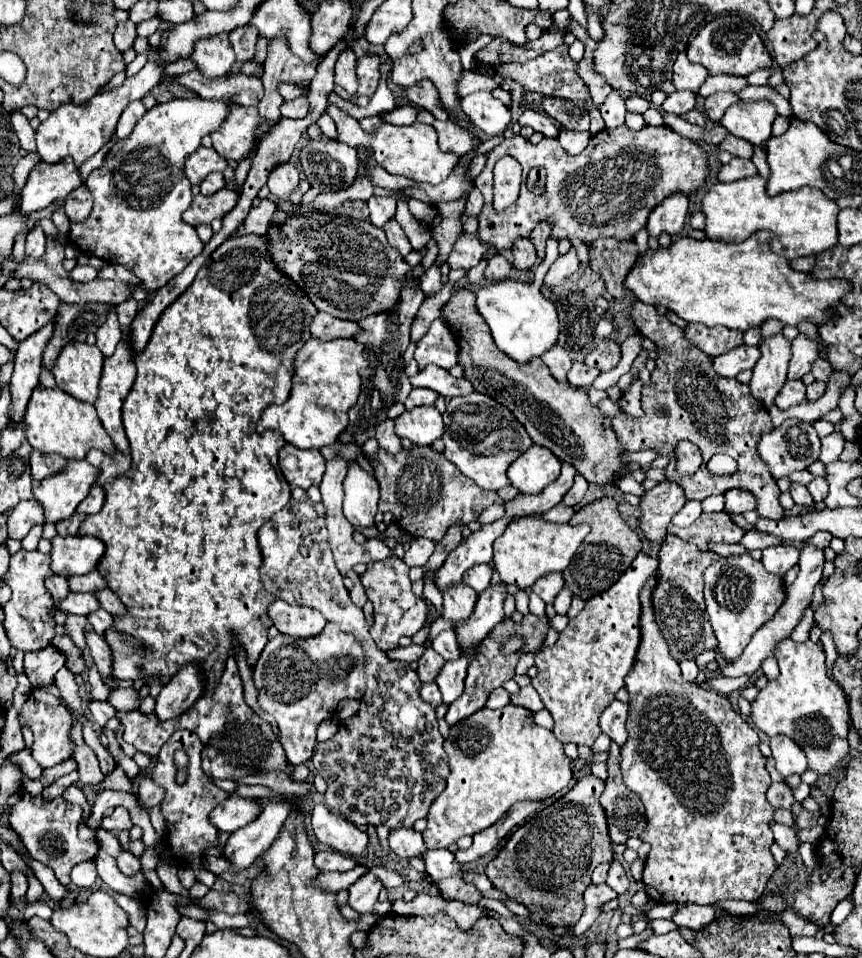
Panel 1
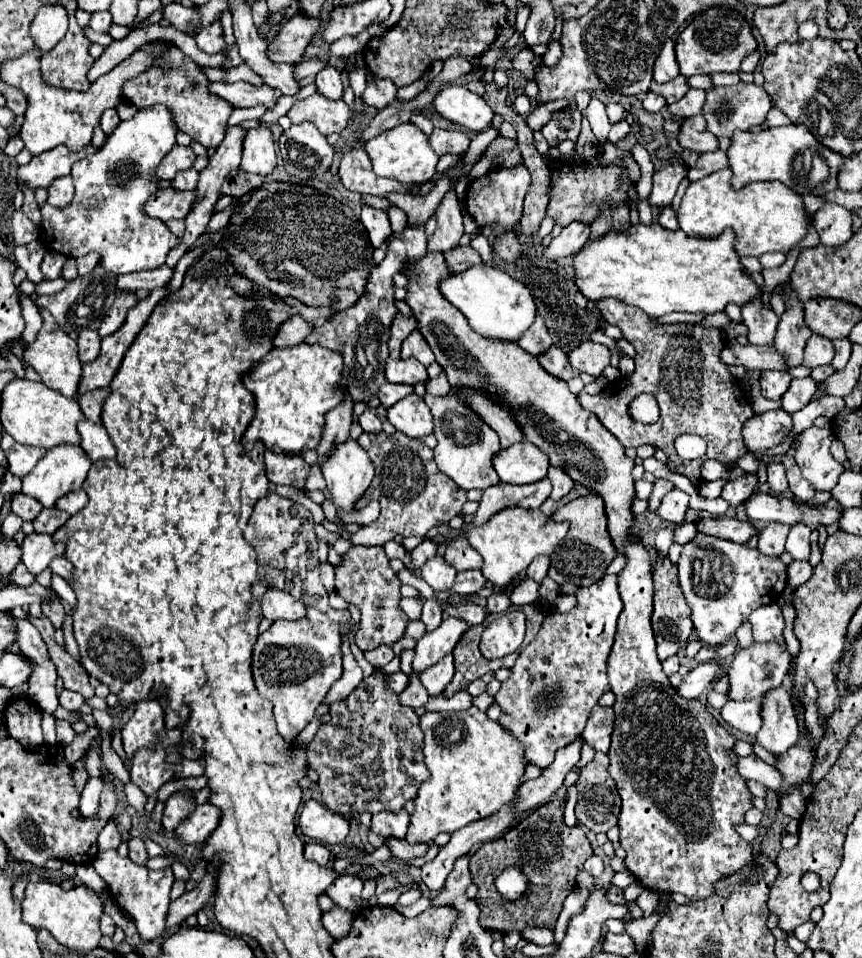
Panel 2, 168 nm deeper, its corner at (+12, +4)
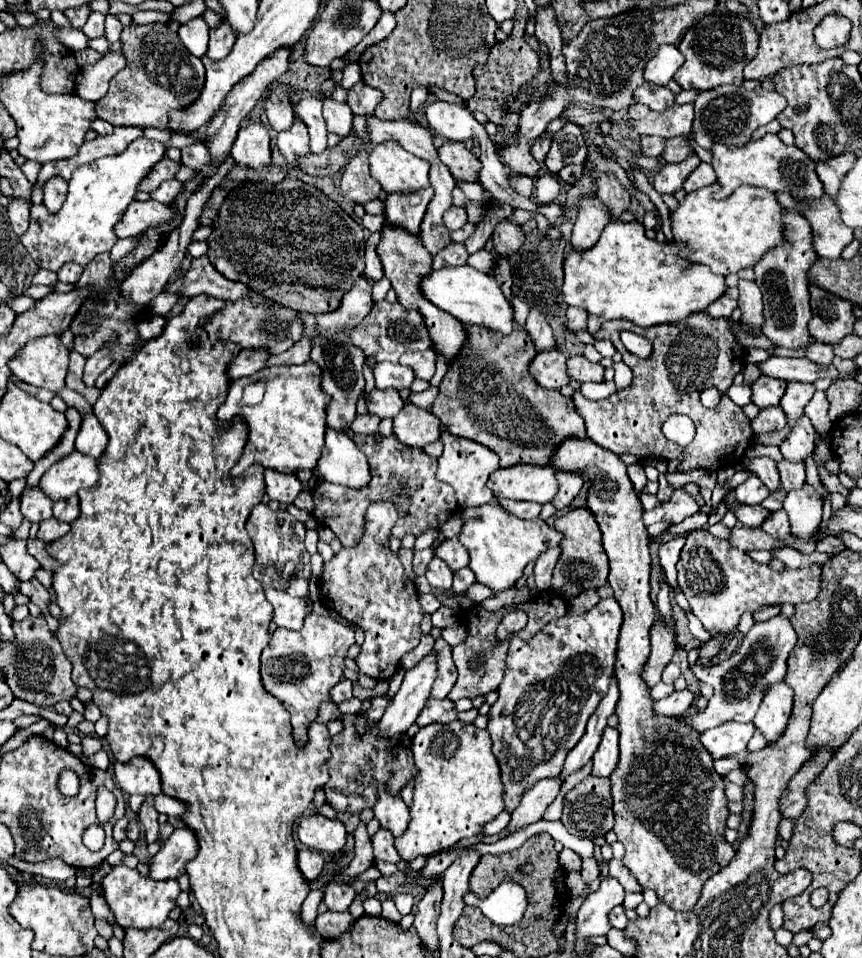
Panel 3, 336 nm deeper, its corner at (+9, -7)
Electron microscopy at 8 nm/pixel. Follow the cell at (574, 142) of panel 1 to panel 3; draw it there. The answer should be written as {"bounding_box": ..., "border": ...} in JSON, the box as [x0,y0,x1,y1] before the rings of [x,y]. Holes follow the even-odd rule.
{"bounding_box":[559,164,583,184],"border":[[[569,164],[565,166],[561,172],[559,172],[559,178],[567,184],[575,184],[579,178],[583,176],[583,166],[575,166],[575,164]]]}

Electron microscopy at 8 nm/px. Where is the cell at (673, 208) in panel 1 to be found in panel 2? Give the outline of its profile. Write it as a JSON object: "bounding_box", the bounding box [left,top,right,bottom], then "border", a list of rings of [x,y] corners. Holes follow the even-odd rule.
{"bounding_box":[648,165,686,209],"border":[[[672,165],[672,167],[656,171],[654,173],[654,187],[652,187],[652,193],[648,195],[648,203],[658,209],[670,205],[676,195],[676,189],[684,177],[686,177],[684,165]]]}

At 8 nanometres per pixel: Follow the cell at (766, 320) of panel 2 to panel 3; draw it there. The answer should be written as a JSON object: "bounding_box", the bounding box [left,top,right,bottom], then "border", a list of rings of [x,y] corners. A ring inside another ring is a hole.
{"bounding_box":[739,280,763,332],"border":[[[739,280],[739,308],[743,312],[741,322],[753,332],[759,332],[763,326],[763,300],[755,282]]]}

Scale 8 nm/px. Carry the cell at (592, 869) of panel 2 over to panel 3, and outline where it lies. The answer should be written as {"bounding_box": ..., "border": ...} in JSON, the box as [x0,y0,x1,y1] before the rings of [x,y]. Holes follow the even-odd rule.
{"bounding_box":[581,858,599,882],"border":[[[585,858],[581,866],[581,878],[585,882],[593,882],[597,876],[599,876],[599,864],[595,862],[595,858]]]}

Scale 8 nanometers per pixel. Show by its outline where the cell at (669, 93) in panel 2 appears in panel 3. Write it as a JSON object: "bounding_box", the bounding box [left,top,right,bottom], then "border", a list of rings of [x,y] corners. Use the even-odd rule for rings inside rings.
{"bounding_box":[633,82,673,112],"border":[[[643,82],[635,92],[633,92],[633,100],[639,104],[645,104],[647,108],[651,108],[653,112],[663,112],[663,108],[673,106],[673,92],[667,86],[657,86],[657,84],[649,84]]]}

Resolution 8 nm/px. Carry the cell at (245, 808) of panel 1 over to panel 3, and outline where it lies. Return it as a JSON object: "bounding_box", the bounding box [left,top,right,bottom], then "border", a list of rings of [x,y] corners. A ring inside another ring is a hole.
{"bounding_box":[149,828,199,880],"border":[[[189,828],[175,830],[163,844],[161,850],[149,862],[149,876],[151,880],[171,880],[183,874],[187,860],[195,858],[195,850],[199,850],[195,832]]]}

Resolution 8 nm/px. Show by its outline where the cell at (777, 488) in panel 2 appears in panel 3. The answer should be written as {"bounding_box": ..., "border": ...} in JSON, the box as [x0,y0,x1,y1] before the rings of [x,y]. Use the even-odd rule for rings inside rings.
{"bounding_box":[743,456,781,492],"border":[[[769,456],[753,458],[753,460],[743,460],[743,464],[745,464],[751,472],[755,472],[755,474],[761,478],[761,482],[763,482],[771,492],[775,492],[777,486],[781,484],[781,482],[779,482],[779,472],[777,472],[777,468],[775,468],[775,462],[773,462]]]}

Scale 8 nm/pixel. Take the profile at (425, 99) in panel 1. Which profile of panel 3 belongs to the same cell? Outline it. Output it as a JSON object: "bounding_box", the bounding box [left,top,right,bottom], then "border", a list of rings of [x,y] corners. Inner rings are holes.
{"bounding_box":[347,82,383,116],"border":[[[357,82],[353,88],[347,90],[347,104],[355,116],[357,114],[373,114],[379,100],[383,100],[383,94],[375,88],[369,88],[363,82]]]}

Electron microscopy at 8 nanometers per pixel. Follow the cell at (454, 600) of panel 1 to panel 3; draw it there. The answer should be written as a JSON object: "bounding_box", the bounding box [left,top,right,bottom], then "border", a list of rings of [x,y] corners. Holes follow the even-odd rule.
{"bounding_box":[427,556,453,590],"border":[[[433,556],[433,560],[427,566],[427,580],[431,586],[441,588],[441,590],[451,590],[451,582],[453,582],[453,572],[451,568],[437,556]]]}

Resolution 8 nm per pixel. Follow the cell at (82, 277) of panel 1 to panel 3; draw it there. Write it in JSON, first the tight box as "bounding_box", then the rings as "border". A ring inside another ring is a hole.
{"bounding_box":[57,262,83,284],"border":[[[67,262],[67,264],[63,264],[63,268],[59,268],[57,278],[59,278],[59,282],[75,284],[75,282],[79,280],[81,272],[83,272],[83,266],[79,266],[79,264],[75,264],[75,262]]]}

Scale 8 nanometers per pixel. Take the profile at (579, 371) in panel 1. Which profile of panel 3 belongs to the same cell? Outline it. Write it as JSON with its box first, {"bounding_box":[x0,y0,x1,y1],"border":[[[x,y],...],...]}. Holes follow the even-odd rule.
{"bounding_box":[529,350,569,390],"border":[[[559,350],[539,352],[533,358],[533,362],[529,364],[529,374],[543,388],[555,388],[555,390],[559,390],[561,386],[569,384],[565,356]]]}

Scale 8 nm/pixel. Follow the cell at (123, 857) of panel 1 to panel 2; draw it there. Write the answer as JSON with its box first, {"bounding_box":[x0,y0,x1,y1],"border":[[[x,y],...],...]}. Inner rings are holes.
{"bounding_box":[98,819,122,851],"border":[[[110,819],[110,821],[104,825],[104,829],[100,831],[100,835],[98,835],[98,849],[100,849],[100,851],[118,849],[120,843],[122,843],[122,837],[120,837],[120,833],[118,833],[118,829],[116,829],[114,819]]]}

